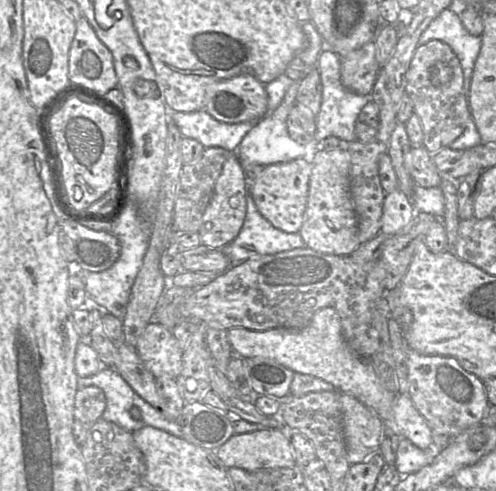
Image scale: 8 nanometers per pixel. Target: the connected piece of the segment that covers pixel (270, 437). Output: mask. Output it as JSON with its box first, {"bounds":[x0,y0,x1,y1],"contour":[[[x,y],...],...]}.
{"bounds":[216,426,295,472],"contour":[[[284,426],[234,434],[216,450],[216,455],[226,468],[236,467],[249,472],[295,467],[295,455],[290,443],[289,433]]]}

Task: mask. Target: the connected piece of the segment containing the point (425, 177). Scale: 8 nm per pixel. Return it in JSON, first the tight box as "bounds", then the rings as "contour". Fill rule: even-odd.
{"bounds":[404,146,442,187],"contour":[[[424,146],[412,147],[404,156],[404,166],[416,185],[439,187],[442,174],[433,162],[433,155]]]}

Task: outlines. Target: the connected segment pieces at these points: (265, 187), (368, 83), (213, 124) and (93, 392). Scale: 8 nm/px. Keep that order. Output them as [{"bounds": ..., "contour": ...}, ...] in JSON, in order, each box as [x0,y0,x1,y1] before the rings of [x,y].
[{"bounds":[248,158,310,233],"contour":[[[310,158],[267,165],[255,180],[249,181],[248,192],[259,213],[275,228],[287,233],[297,233],[302,226],[306,211],[310,174]]]},{"bounds":[341,41,380,97],"contour":[[[369,41],[341,58],[341,83],[358,95],[370,97],[380,67],[375,43]]]},{"bounds":[170,110,257,153],"contour":[[[206,110],[170,112],[172,121],[185,138],[200,142],[205,148],[220,147],[236,153],[245,135],[257,121],[225,123],[216,120]]]},{"bounds":[75,386,106,427],"contour":[[[97,386],[78,389],[75,397],[75,420],[90,427],[101,418],[105,408],[106,397],[102,389]]]}]

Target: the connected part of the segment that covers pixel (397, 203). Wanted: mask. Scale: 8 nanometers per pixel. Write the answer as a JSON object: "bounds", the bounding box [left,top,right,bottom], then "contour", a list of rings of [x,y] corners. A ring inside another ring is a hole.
{"bounds":[381,189,416,236],"contour":[[[396,189],[386,194],[381,218],[381,232],[393,236],[404,229],[413,219],[416,211],[410,198]]]}

